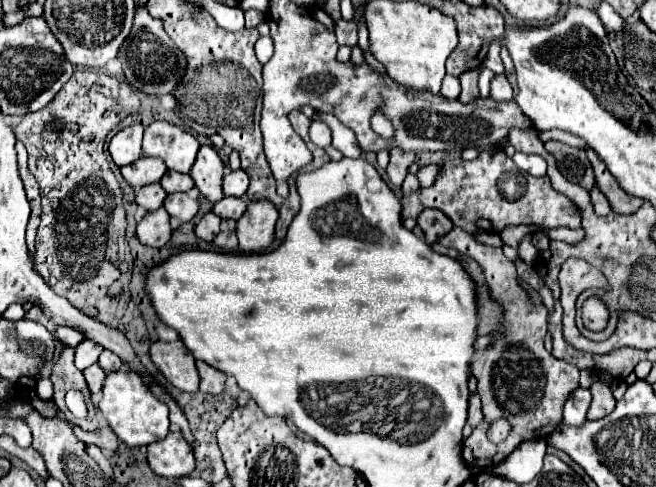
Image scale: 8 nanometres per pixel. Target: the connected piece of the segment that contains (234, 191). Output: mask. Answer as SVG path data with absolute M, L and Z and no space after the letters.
M238 169L238 171L228 171L224 175L224 195L232 197L242 197L248 189L248 175Z

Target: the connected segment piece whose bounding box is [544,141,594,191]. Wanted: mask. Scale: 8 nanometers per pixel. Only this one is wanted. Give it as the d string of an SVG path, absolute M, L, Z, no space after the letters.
M548 141L548 143L544 143L544 147L548 153L552 153L556 157L558 169L568 181L572 181L588 191L594 187L594 173L592 173L590 161L582 149L568 147L560 141Z

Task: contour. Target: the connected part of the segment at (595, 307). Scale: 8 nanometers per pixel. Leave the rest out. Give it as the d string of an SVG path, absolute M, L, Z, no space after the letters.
M588 299L582 305L582 321L584 321L586 329L602 331L606 327L606 321L608 321L608 311L606 311L604 303L598 299Z

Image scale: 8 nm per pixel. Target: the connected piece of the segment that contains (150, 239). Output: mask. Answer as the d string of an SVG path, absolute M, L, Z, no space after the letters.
M160 207L156 211L148 211L136 227L136 235L138 235L140 243L150 245L150 247L166 245L170 239L170 233L172 233L170 215L166 213L164 207Z

